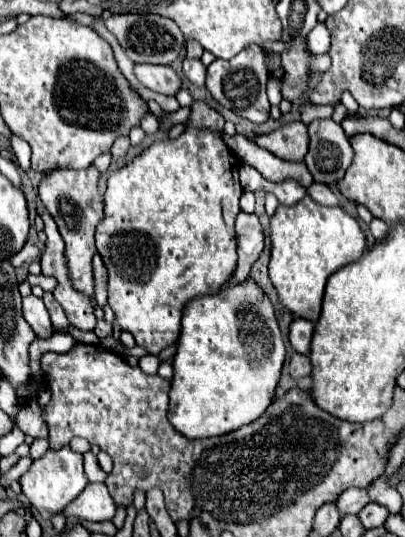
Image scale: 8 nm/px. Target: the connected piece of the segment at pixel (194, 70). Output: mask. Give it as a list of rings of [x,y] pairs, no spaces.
[[[185,59],[183,73],[191,83],[195,83],[199,87],[205,85],[205,65],[201,63],[201,59]]]

